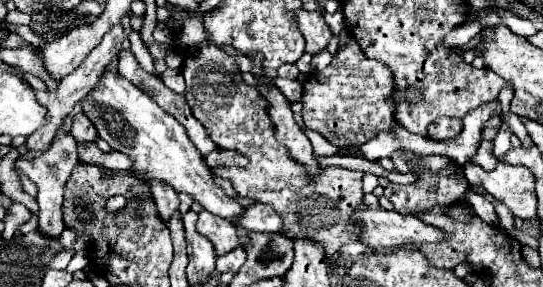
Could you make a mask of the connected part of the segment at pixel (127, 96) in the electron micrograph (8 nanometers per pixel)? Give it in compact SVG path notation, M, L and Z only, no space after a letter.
M106 70L100 76L94 90L82 100L82 112L90 118L90 122L94 122L98 136L104 138L112 150L126 154L134 162L134 170L132 170L134 176L142 178L144 182L162 180L170 184L176 192L188 194L204 210L220 218L232 220L238 232L240 246L242 248L248 246L248 232L240 224L236 224L244 206L224 194L224 190L214 182L210 170L202 162L202 154L190 142L182 124L174 116L166 114L148 94L138 90L116 70Z

